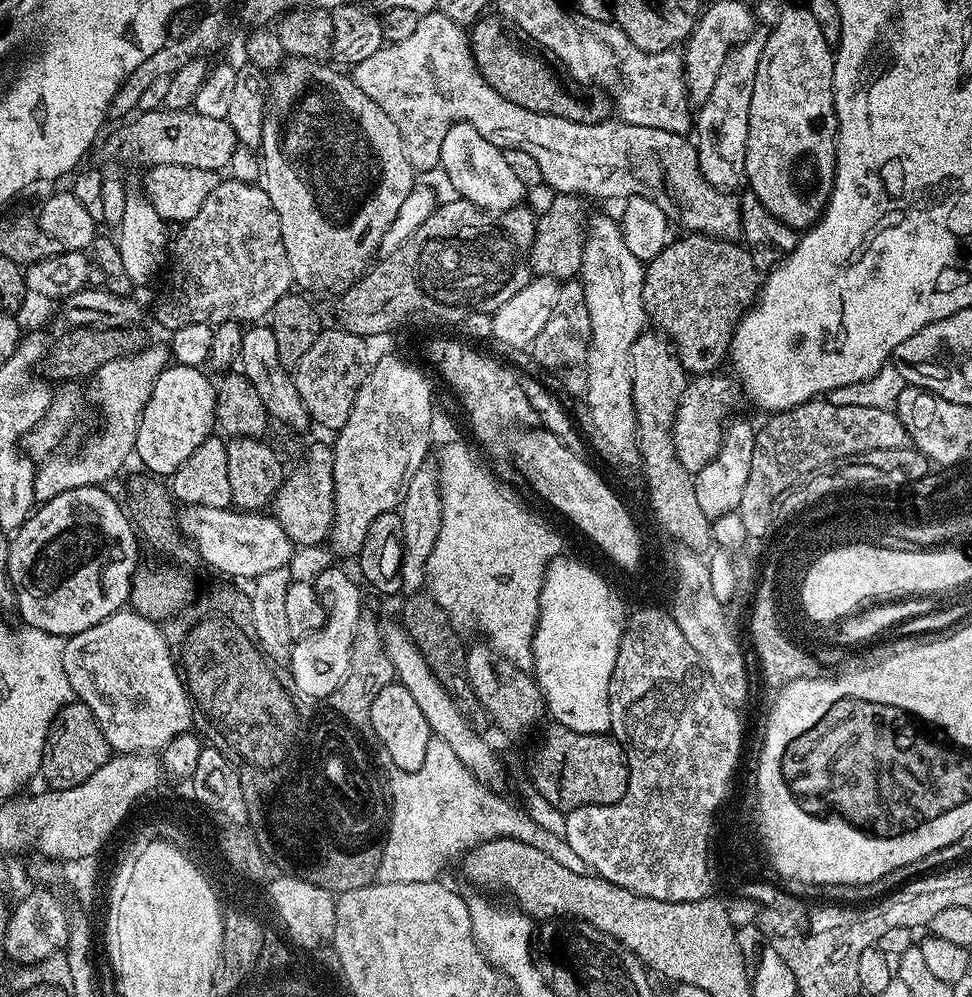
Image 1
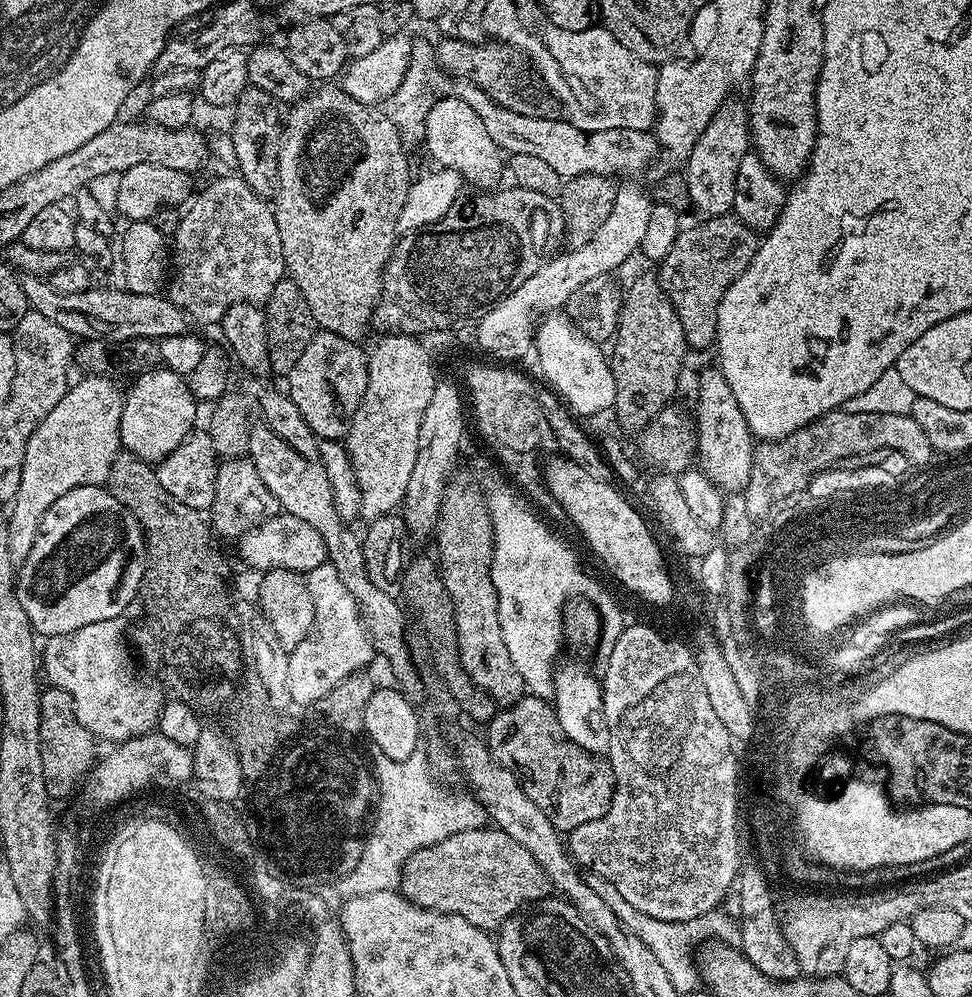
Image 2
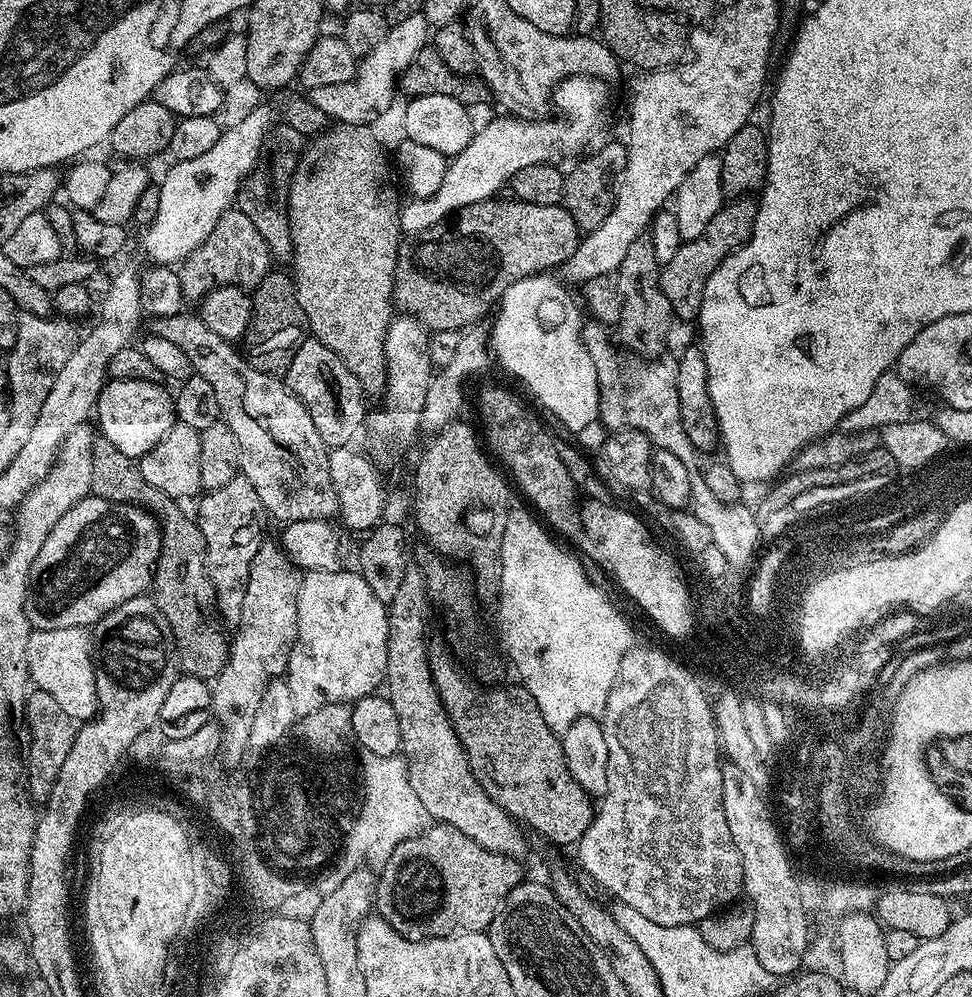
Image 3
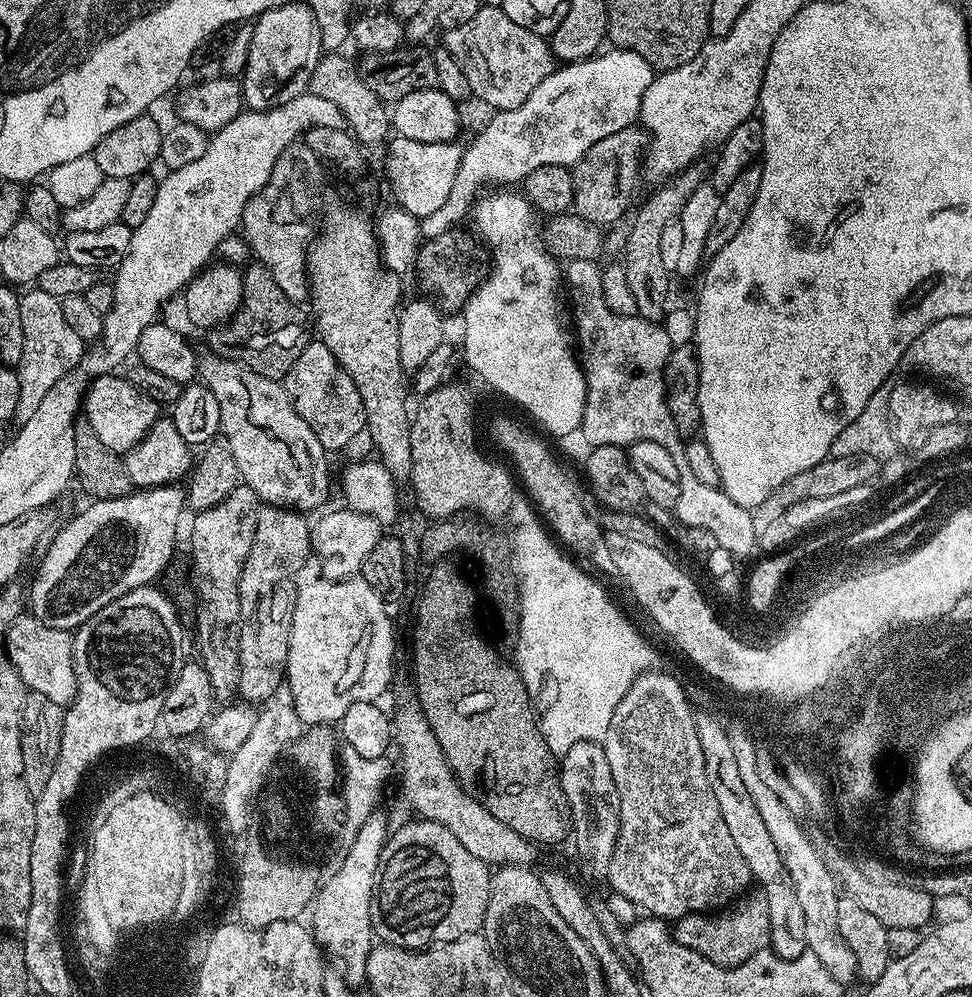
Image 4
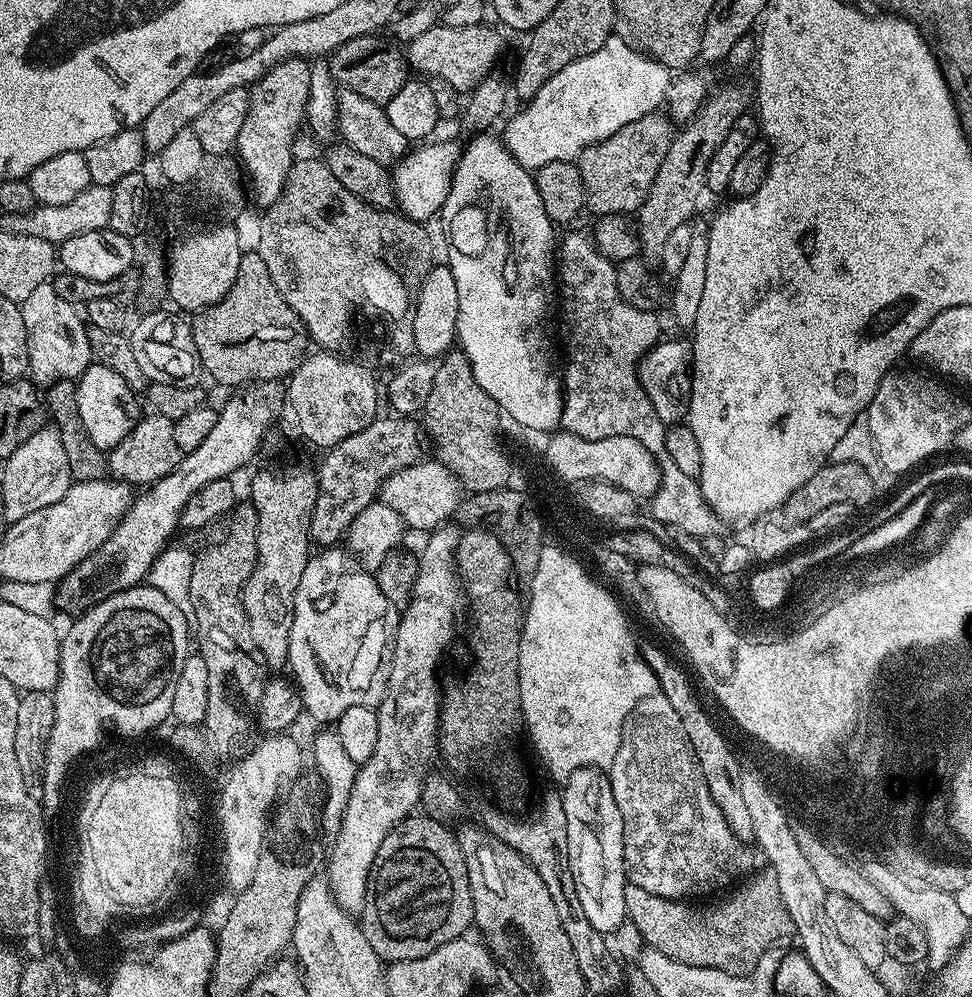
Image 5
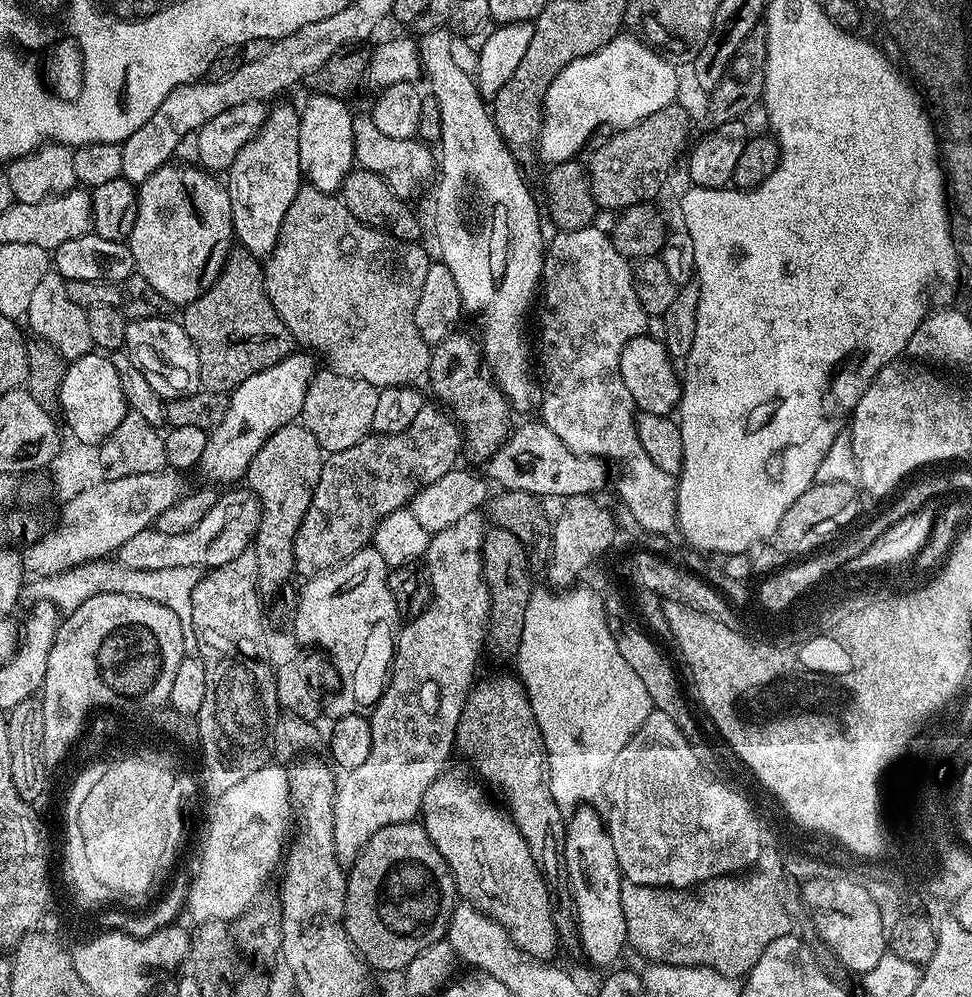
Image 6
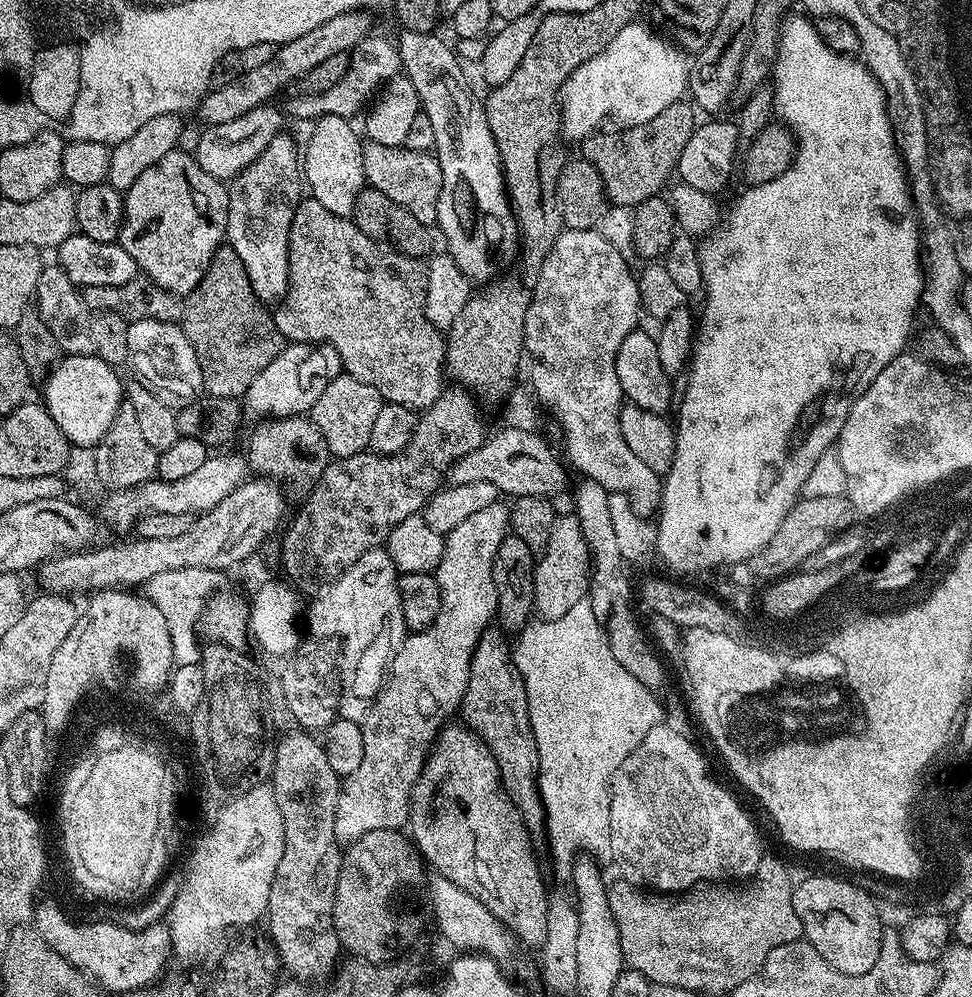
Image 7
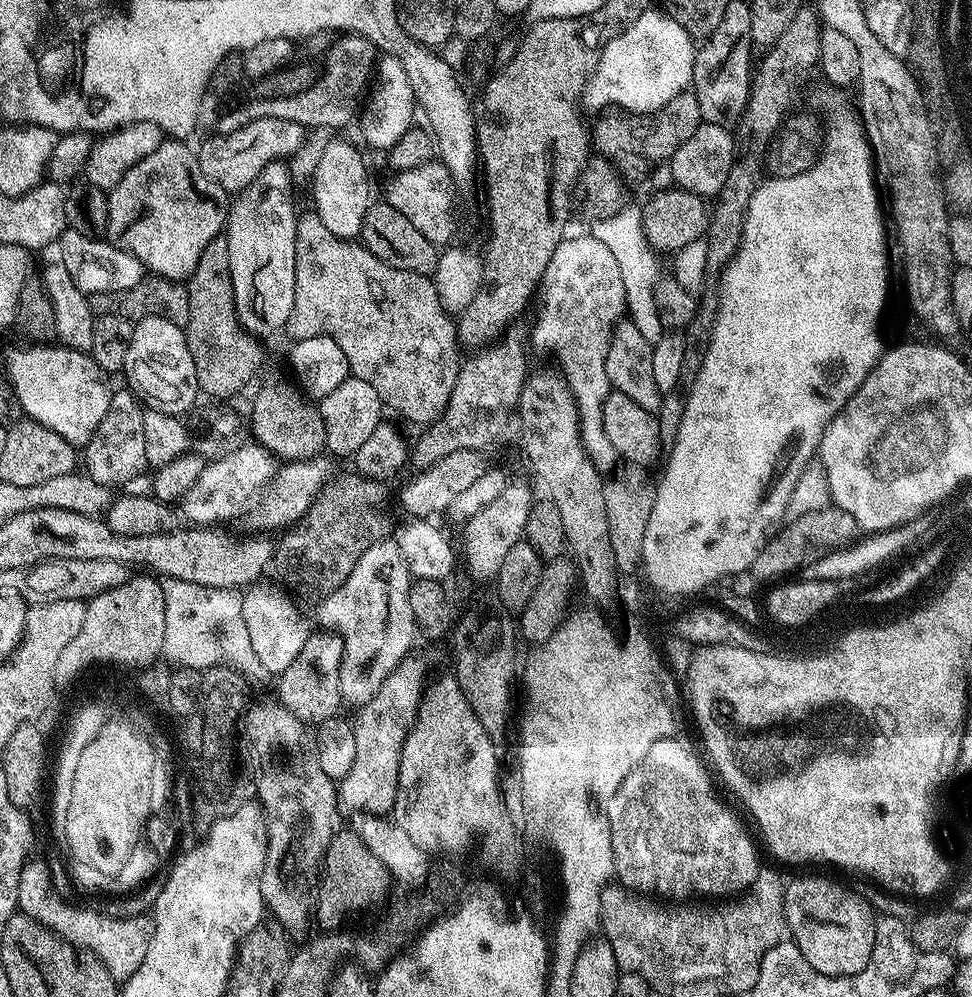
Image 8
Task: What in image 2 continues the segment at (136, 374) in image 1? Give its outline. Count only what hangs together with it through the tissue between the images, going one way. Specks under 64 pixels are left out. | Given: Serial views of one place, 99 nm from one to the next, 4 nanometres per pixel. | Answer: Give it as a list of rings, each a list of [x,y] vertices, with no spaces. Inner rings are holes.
[[[88,374],[80,379],[84,380],[77,384],[75,381],[58,406],[54,406],[54,410],[42,418],[26,444],[22,482],[15,500],[11,501],[12,512],[8,516],[10,558],[17,566],[24,563],[26,554],[30,554],[30,546],[34,546],[34,538],[46,510],[50,510],[50,506],[54,506],[62,494],[78,486],[103,485],[114,458],[122,450],[122,388],[115,384],[115,379],[104,374]]]

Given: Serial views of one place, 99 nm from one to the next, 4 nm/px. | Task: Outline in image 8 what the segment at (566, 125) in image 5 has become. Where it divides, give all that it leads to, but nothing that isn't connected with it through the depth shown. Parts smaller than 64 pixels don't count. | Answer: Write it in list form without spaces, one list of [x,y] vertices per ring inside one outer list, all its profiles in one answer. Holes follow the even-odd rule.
[[[649,10],[642,13],[626,31],[614,38],[602,50],[600,61],[586,89],[586,104],[599,110],[608,110],[615,106],[625,112],[653,112],[670,98],[678,98],[678,94],[689,91],[692,83],[692,67],[696,61],[697,49],[692,48],[693,37],[676,21],[675,15]]]

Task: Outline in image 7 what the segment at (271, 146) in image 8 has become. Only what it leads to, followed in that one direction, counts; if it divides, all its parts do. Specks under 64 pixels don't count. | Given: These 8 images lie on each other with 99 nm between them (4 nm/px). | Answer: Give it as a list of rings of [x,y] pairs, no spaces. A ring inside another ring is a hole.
[[[271,103],[259,104],[254,110],[246,110],[246,114],[238,118],[230,118],[230,122],[207,125],[201,131],[198,148],[194,153],[198,166],[202,166],[202,170],[206,170],[206,174],[210,174],[215,180],[221,182],[235,180],[239,172],[246,170],[246,166],[250,166],[250,162],[254,162],[258,154],[266,150],[270,138],[285,131],[285,113],[281,109],[280,113],[278,109],[272,107]]]

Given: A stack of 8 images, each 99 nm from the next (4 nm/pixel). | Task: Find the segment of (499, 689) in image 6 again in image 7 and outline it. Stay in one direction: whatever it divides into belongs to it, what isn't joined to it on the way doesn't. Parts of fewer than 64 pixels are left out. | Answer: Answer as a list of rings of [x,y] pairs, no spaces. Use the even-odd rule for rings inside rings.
[[[496,626],[488,627],[480,635],[480,645],[474,650],[470,662],[470,678],[466,682],[462,720],[490,750],[500,771],[504,791],[519,810],[529,833],[537,834],[536,832],[545,831],[544,803],[538,783],[540,762],[536,759],[536,743],[530,726],[526,686],[522,682],[522,674],[518,674],[518,666],[512,661],[512,648],[509,644],[509,637]]]

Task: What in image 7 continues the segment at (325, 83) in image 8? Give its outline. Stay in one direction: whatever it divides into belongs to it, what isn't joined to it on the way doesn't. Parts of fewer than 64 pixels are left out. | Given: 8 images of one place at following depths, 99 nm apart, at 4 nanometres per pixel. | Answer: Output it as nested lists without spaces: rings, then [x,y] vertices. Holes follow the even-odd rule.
[[[369,34],[365,40],[358,42],[358,46],[352,49],[348,56],[348,69],[330,90],[322,90],[311,94],[299,94],[289,102],[286,112],[289,117],[297,116],[300,120],[315,122],[324,115],[340,115],[347,118],[354,117],[360,107],[365,107],[364,99],[373,95],[372,88],[381,86],[401,75],[400,49],[395,43],[391,44],[384,36]],[[372,92],[372,93],[371,93]],[[364,104],[364,105],[363,105]],[[292,115],[292,116],[291,116]]]

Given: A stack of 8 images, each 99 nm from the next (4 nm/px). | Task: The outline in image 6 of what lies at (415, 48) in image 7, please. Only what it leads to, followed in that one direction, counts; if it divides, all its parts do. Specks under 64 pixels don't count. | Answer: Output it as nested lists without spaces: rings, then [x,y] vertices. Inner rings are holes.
[[[421,47],[420,63],[423,75],[426,80],[428,76],[432,83],[430,95],[438,102],[442,114],[442,134],[438,141],[438,172],[441,172],[441,176],[436,184],[436,244],[440,247],[439,259],[448,267],[450,274],[454,274],[461,309],[465,313],[477,312],[480,315],[478,340],[482,345],[482,360],[491,379],[517,413],[528,412],[531,408],[533,411],[538,404],[538,380],[532,377],[534,360],[528,357],[528,336],[524,333],[524,327],[528,324],[528,311],[532,308],[532,299],[535,296],[537,299],[544,274],[546,235],[540,229],[542,208],[536,205],[512,157],[513,149],[492,121],[489,105],[476,88],[469,69],[467,72],[448,48]]]

